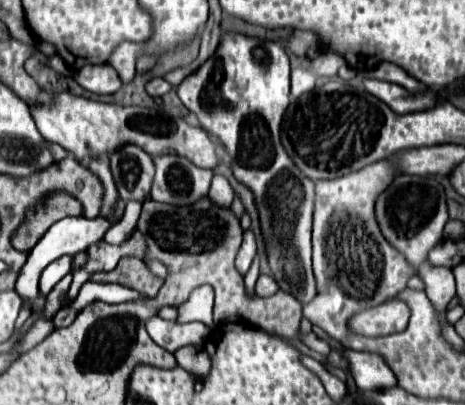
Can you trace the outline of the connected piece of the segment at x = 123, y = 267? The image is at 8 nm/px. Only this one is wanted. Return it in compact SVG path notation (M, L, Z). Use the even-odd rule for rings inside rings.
M122 258L112 272L92 274L90 282L122 284L122 286L132 288L148 298L154 298L164 284L164 280L158 278L156 274L152 274L152 270L146 266L146 262L138 260L138 258Z

